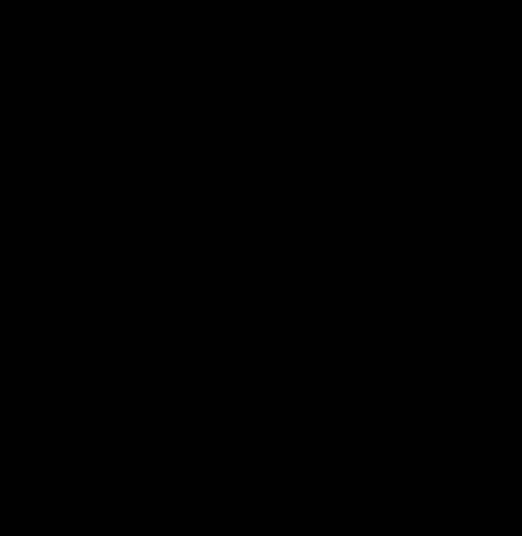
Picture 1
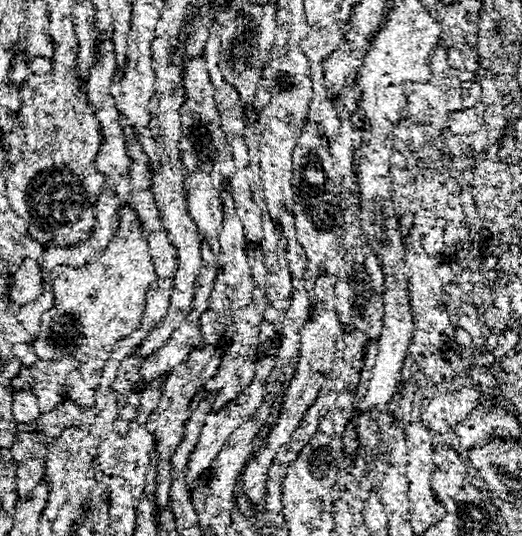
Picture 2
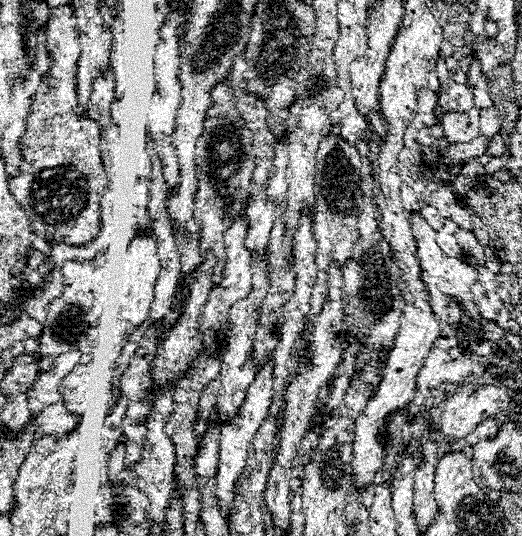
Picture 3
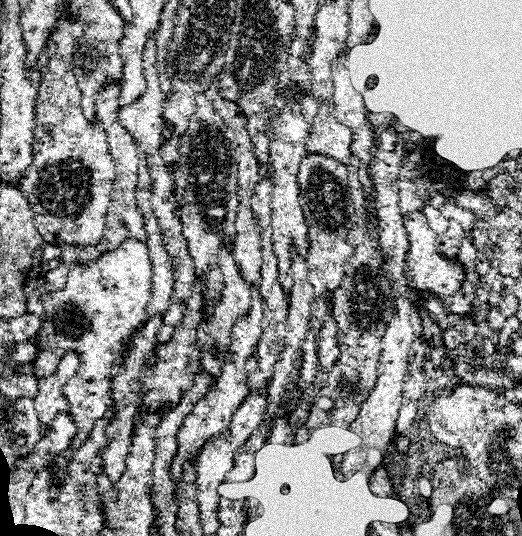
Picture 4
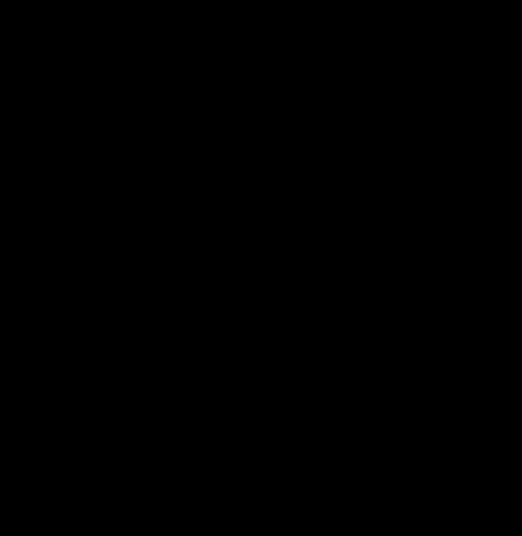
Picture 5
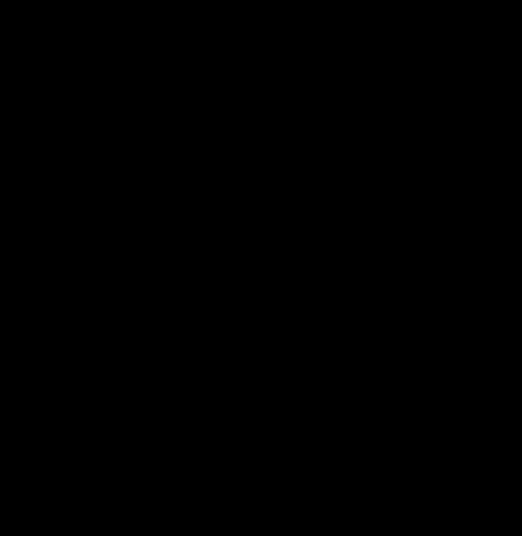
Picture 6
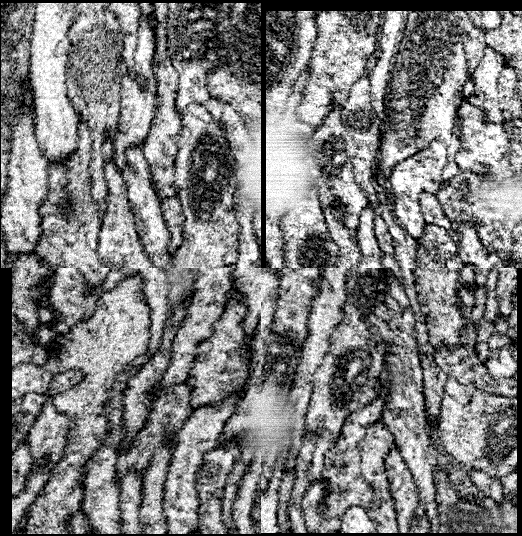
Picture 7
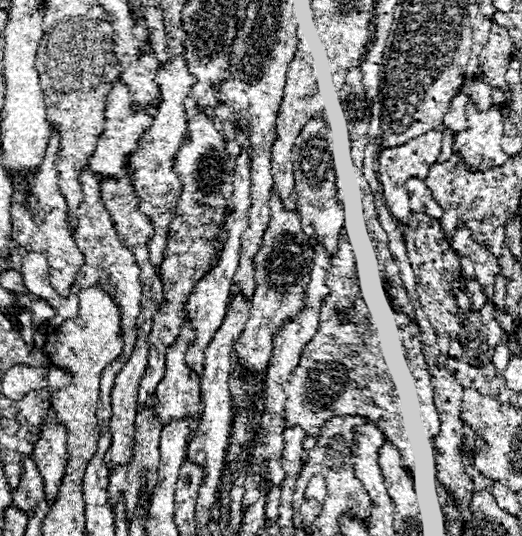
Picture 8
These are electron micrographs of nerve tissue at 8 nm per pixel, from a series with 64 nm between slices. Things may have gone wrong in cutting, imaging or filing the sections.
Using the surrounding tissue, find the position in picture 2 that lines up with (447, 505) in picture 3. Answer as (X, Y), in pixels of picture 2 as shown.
(443, 503)

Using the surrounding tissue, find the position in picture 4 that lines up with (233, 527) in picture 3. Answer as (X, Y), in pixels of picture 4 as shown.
(214, 531)

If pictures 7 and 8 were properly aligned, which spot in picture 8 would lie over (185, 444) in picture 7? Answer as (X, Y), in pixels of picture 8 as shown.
(163, 452)

